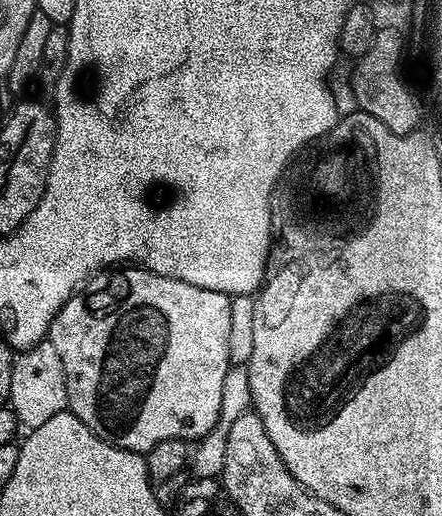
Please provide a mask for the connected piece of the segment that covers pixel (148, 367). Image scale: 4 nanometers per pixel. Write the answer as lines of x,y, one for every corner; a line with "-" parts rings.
111,267
100,271
86,282
74,295
57,311
51,324
49,340
57,349
64,368
65,383
67,384
67,409
89,431
96,433
105,443
121,447
125,451
147,454
157,443
164,439
181,439
188,443
198,442
214,427
221,411
221,386
227,370
232,368
229,355
229,319
231,318
231,297
221,291
209,291
205,287
193,287
193,283
185,283
181,279
169,279
165,275
157,275
142,267

